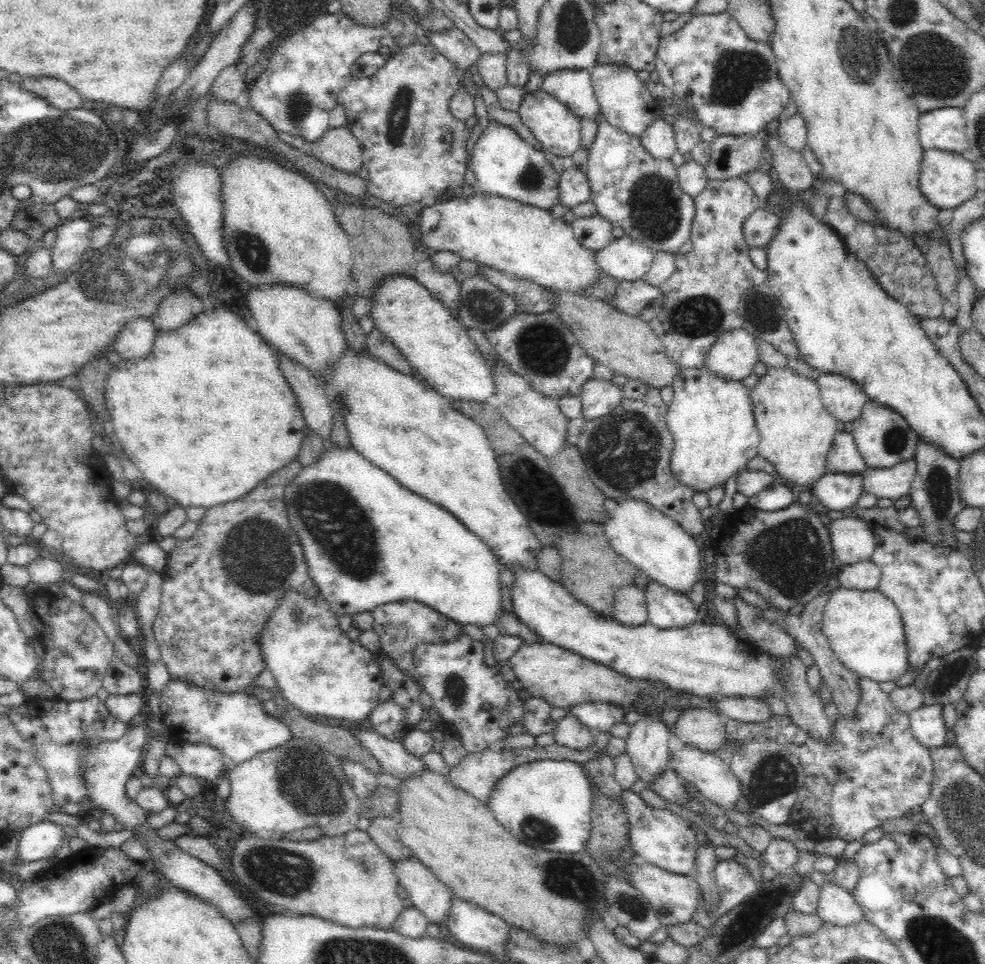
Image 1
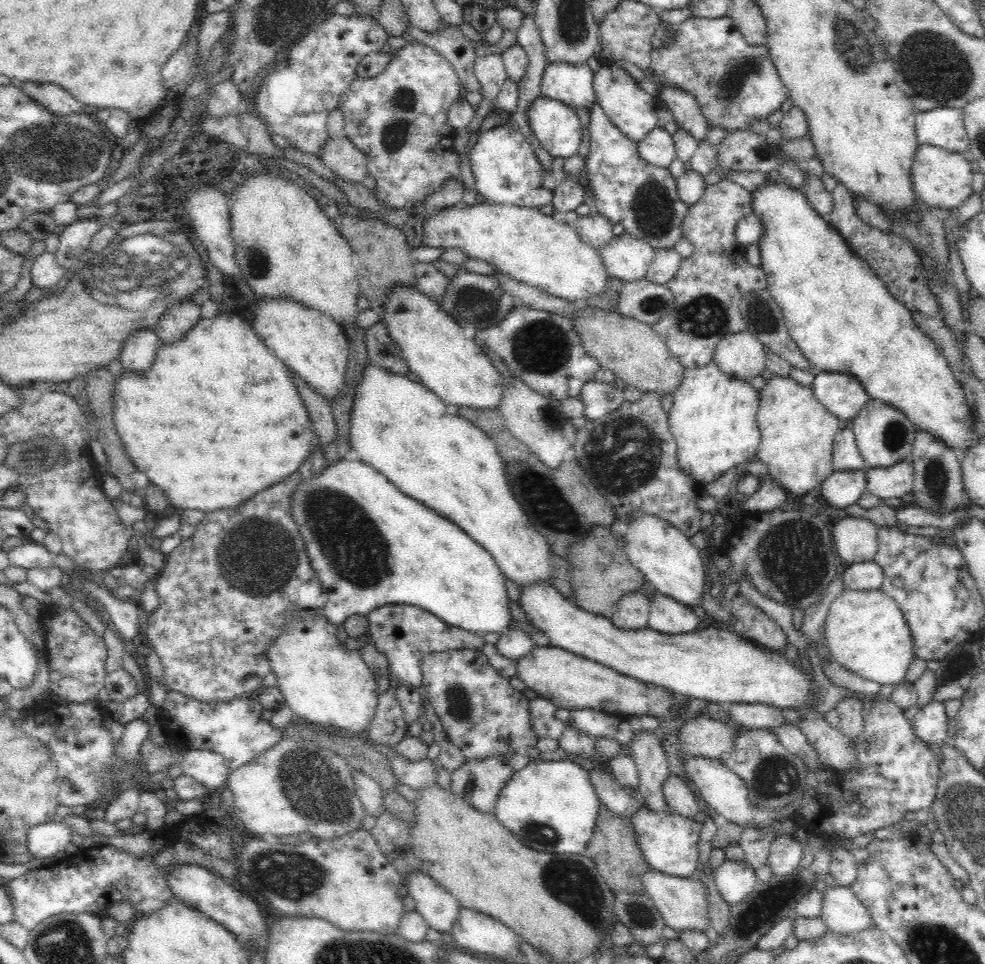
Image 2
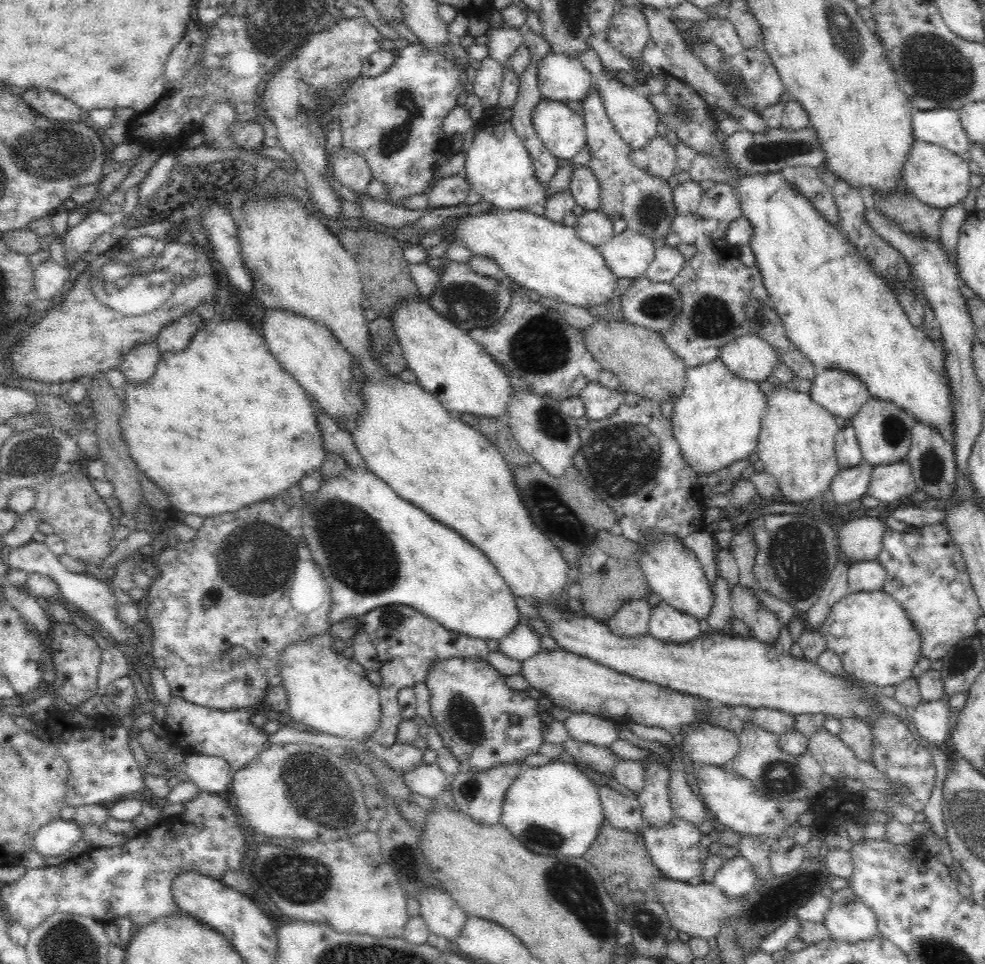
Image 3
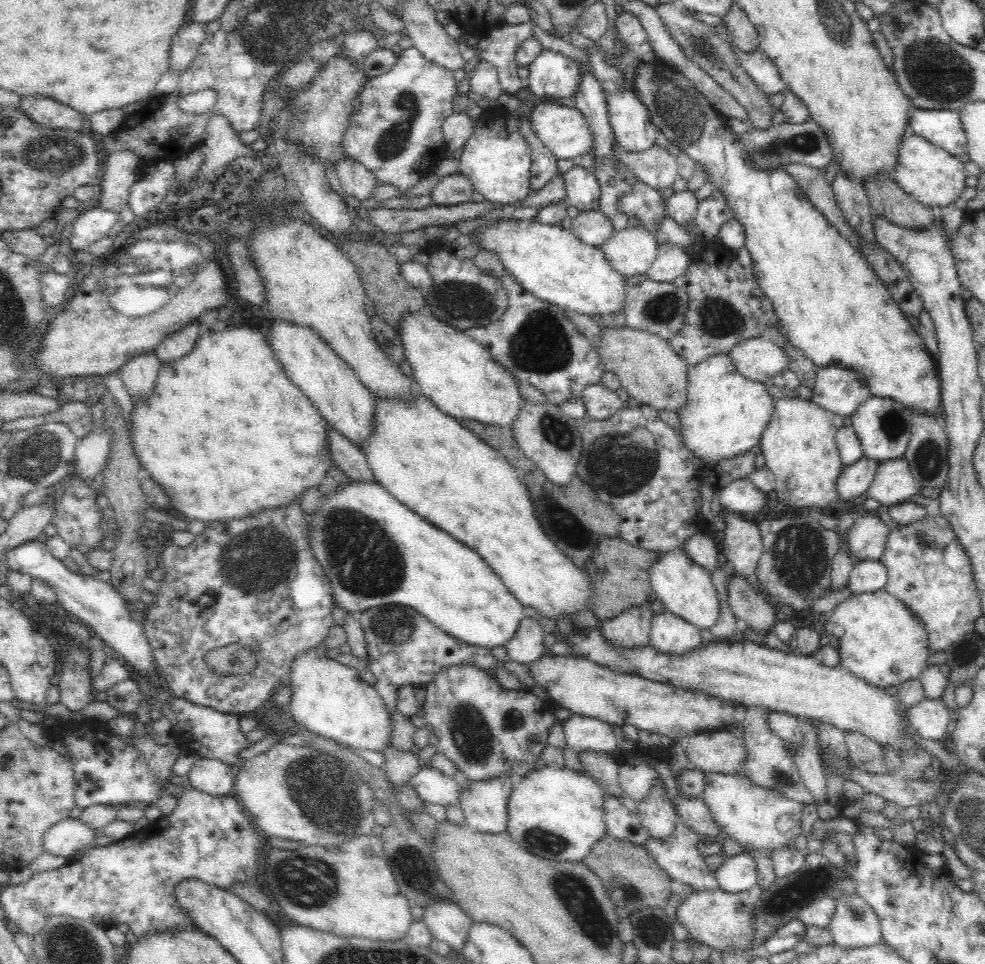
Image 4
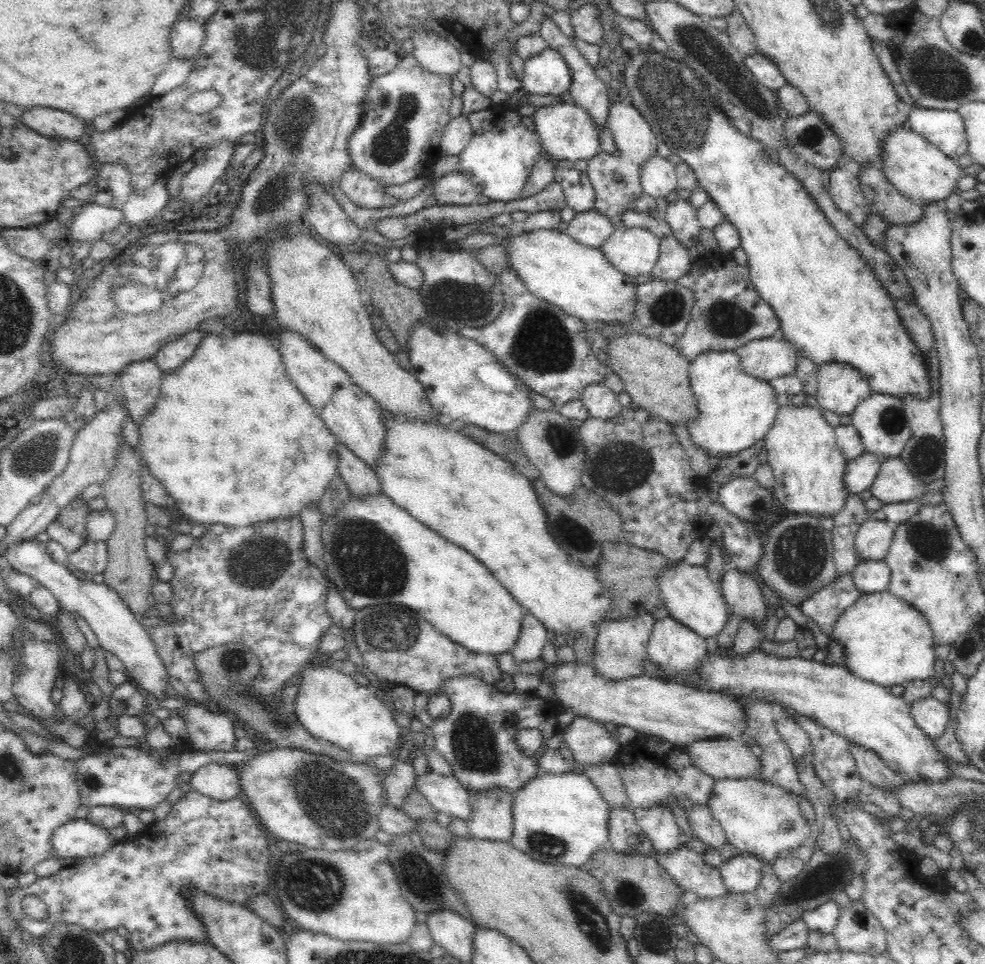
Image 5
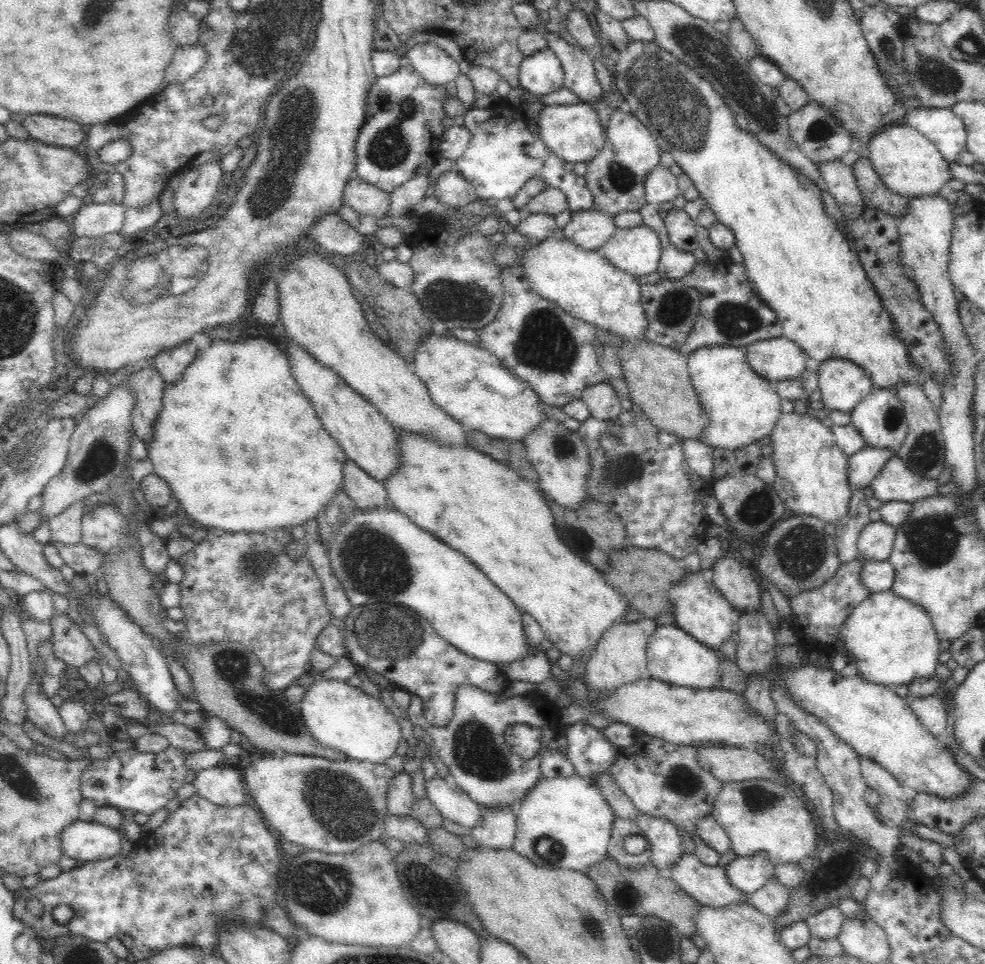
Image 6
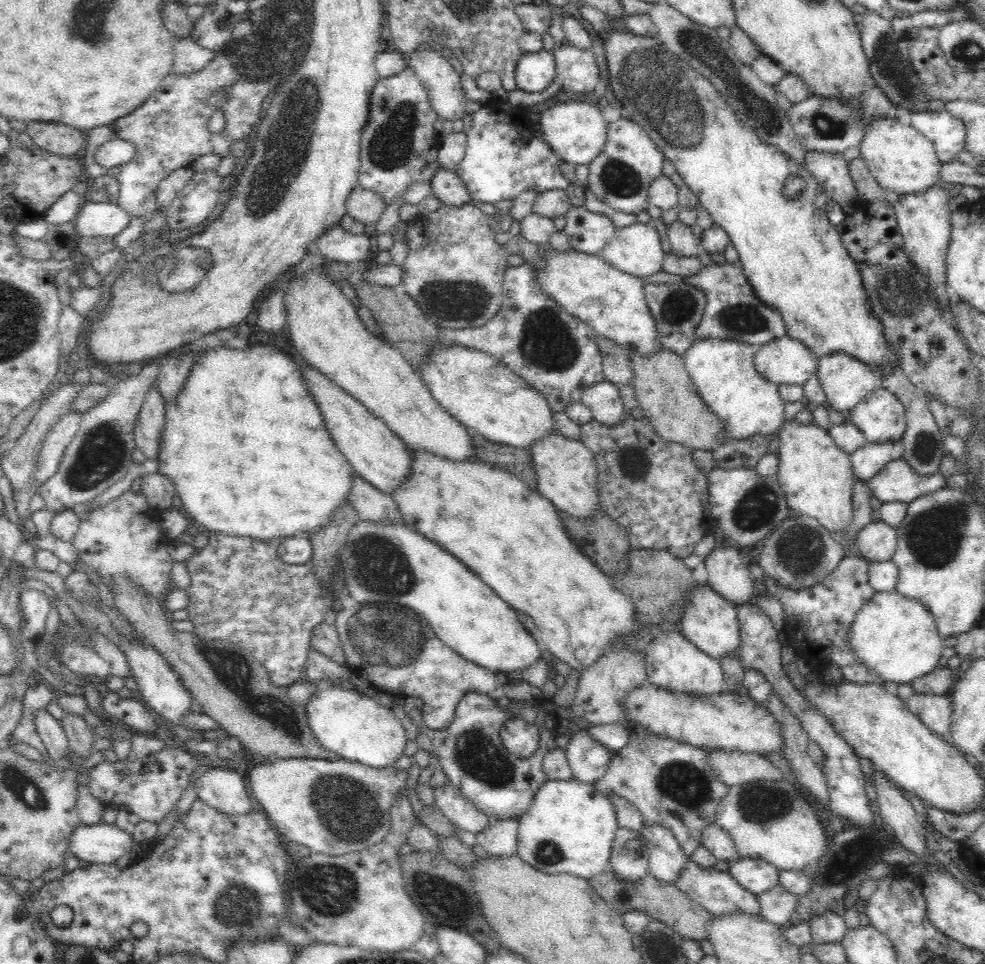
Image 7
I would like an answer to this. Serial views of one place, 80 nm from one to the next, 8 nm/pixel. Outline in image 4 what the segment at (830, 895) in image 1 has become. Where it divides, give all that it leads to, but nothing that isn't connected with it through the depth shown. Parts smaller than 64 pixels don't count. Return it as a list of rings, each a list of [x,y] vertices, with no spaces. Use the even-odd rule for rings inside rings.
[[[857,893],[835,900],[835,913],[829,924],[833,942],[842,948],[864,948],[884,943],[878,915]]]

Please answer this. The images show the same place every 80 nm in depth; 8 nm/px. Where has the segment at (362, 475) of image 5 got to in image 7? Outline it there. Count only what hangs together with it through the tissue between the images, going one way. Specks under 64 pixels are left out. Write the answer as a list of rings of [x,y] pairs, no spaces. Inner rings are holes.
[[[355,473],[348,502],[356,509],[358,518],[364,521],[374,521],[374,523],[391,520],[398,521],[398,523],[404,522],[396,501]]]

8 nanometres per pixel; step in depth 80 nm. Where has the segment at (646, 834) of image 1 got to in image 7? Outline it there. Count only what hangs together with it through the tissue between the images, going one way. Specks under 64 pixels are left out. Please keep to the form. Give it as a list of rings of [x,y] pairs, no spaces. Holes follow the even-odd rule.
[[[689,859],[685,869],[677,878],[676,887],[688,895],[694,904],[702,906],[712,916],[733,915],[744,913],[746,915],[758,915],[760,917],[760,903],[753,892],[745,890],[744,887],[734,881],[729,871],[718,871],[714,867],[702,868]]]

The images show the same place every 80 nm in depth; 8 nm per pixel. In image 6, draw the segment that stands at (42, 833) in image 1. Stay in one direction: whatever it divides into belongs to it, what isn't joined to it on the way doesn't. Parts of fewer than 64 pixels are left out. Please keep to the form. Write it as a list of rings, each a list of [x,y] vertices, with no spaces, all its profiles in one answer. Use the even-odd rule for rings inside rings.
[[[78,819],[60,834],[63,853],[79,862],[90,862],[112,858],[122,850],[122,836],[116,828]]]

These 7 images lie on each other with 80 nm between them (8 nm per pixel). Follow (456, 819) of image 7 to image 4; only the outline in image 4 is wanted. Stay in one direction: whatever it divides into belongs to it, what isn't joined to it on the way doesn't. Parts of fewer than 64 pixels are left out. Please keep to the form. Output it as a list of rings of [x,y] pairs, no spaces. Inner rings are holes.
[[[425,764],[420,767],[410,779],[409,784],[425,803],[440,805],[444,808],[461,806],[459,802],[461,785],[454,778],[444,775],[431,766],[428,767]]]

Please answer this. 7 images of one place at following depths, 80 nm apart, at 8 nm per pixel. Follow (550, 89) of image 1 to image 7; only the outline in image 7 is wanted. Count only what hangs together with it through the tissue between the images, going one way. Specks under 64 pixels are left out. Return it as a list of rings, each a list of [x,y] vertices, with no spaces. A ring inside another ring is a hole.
[[[544,49],[538,52],[526,52],[516,62],[514,82],[518,90],[526,92],[542,92],[550,86],[556,76],[555,58],[552,51]]]

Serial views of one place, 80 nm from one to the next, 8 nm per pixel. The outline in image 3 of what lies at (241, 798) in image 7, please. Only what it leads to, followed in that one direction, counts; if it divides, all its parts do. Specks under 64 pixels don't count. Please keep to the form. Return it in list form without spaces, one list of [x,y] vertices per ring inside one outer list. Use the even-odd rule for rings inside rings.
[[[198,753],[185,755],[185,773],[205,793],[225,794],[233,779],[231,766],[223,758]]]

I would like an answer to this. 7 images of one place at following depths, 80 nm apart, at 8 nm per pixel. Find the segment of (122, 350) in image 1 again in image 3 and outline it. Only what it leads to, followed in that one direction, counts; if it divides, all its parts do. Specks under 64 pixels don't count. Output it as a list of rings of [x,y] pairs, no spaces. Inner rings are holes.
[[[148,341],[143,345],[132,347],[128,354],[123,356],[119,370],[127,381],[132,383],[145,383],[151,380],[161,354],[157,341]]]

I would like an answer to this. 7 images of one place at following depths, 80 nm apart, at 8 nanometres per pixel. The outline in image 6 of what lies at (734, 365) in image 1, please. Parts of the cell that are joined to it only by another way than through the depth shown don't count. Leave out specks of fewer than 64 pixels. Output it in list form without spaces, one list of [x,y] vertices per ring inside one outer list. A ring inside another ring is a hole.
[[[785,336],[764,339],[746,345],[745,349],[747,350],[747,357],[752,370],[772,384],[785,380],[799,379],[809,365],[814,365],[803,349],[796,342]]]

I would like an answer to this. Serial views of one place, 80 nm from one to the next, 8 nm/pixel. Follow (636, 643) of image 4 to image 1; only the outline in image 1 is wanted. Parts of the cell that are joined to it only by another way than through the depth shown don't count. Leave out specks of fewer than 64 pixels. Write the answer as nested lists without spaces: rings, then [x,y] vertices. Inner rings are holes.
[[[626,585],[615,591],[612,620],[622,626],[642,626],[648,623],[645,591],[636,585]]]

